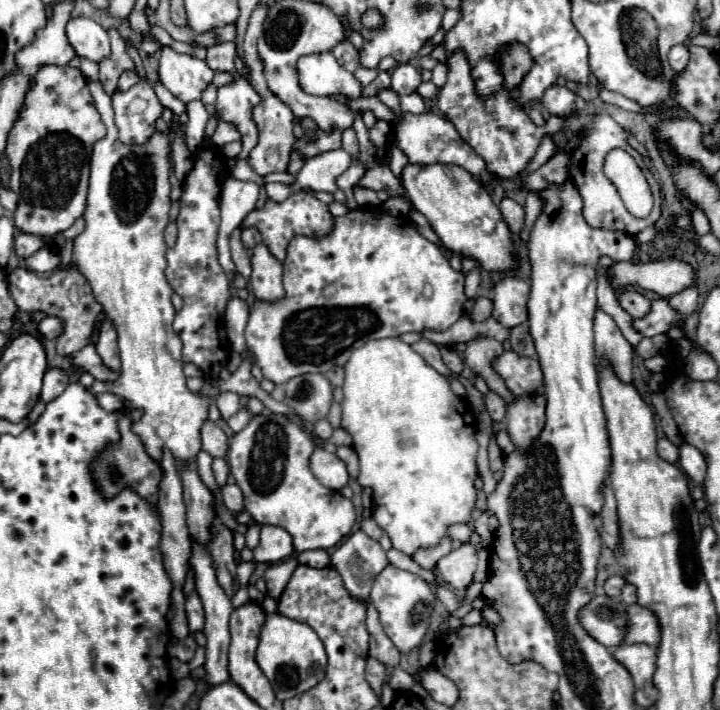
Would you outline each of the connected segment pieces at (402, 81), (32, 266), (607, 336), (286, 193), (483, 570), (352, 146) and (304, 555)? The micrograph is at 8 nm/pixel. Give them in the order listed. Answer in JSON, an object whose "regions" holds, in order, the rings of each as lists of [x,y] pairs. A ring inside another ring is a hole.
{"regions":[[[[397,64],[391,72],[391,88],[397,94],[413,94],[421,84],[421,74],[411,64]]],[[[47,244],[41,246],[33,256],[23,258],[23,264],[33,272],[49,272],[59,268],[61,256],[58,251]]],[[[601,308],[595,312],[595,352],[597,358],[607,358],[613,364],[615,374],[623,382],[631,380],[633,346],[625,340],[615,320]]],[[[265,184],[265,190],[267,190],[267,196],[273,200],[273,202],[281,202],[281,200],[287,200],[295,188],[293,186],[285,186],[285,184]]],[[[484,548],[478,550],[479,563],[475,571],[473,582],[486,581],[489,577],[489,553],[490,551]]],[[[349,128],[349,132],[343,132],[343,148],[351,154],[353,162],[359,160],[359,142],[357,142],[357,134],[353,128]]],[[[307,550],[299,554],[299,562],[313,568],[325,568],[329,566],[329,554],[325,550]]]]}

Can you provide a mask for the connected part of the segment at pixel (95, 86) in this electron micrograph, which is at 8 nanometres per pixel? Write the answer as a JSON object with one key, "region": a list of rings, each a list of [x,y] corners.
{"region":[[[89,82],[89,90],[107,126],[107,136],[93,148],[87,210],[83,216],[85,230],[73,240],[73,264],[91,284],[107,318],[115,322],[121,352],[119,380],[95,380],[91,392],[113,392],[129,400],[131,408],[141,408],[143,418],[133,424],[133,432],[143,440],[147,454],[159,462],[161,450],[169,448],[177,466],[181,466],[187,460],[195,460],[201,450],[199,430],[207,420],[209,400],[187,390],[181,340],[171,328],[175,310],[171,304],[173,288],[165,280],[167,244],[163,240],[171,210],[169,132],[153,132],[141,146],[117,144],[111,94],[103,90],[101,82]]]}

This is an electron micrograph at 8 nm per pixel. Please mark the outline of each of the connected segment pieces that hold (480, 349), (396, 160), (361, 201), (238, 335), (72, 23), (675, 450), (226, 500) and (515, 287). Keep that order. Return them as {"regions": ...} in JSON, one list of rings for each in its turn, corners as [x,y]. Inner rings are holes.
{"regions":[[[[477,338],[477,340],[467,342],[467,350],[463,352],[463,356],[465,356],[465,362],[473,368],[473,372],[475,374],[481,374],[487,380],[487,384],[489,384],[491,390],[495,390],[507,402],[511,402],[513,400],[511,392],[505,388],[503,380],[491,368],[491,360],[497,358],[501,352],[503,352],[503,346],[501,346],[499,340],[493,340],[493,338]]],[[[391,148],[391,162],[389,162],[389,168],[391,168],[391,172],[397,176],[397,178],[401,178],[401,172],[403,172],[403,168],[405,168],[405,164],[407,164],[409,160],[407,160],[407,156],[399,150],[399,148]]],[[[354,188],[354,197],[358,206],[373,206],[379,207],[382,205],[377,192],[367,188]]],[[[229,286],[231,298],[227,302],[227,310],[225,310],[225,328],[227,328],[227,336],[232,351],[244,355],[246,353],[246,341],[243,338],[243,330],[247,324],[247,316],[249,316],[249,306],[245,300],[241,300],[235,294],[235,288]]],[[[85,16],[71,18],[67,24],[67,40],[81,58],[99,62],[101,58],[109,56],[107,30],[91,18]]],[[[667,438],[659,440],[657,452],[659,452],[659,456],[661,456],[663,460],[667,460],[667,462],[671,462],[671,464],[675,464],[675,462],[679,460],[679,446],[675,446],[673,442],[669,442]]],[[[225,484],[221,488],[221,496],[223,496],[223,504],[233,512],[239,514],[243,508],[243,492],[237,484]]],[[[517,276],[503,278],[493,288],[493,318],[505,328],[513,328],[517,324],[527,322],[527,300],[529,300],[529,284]]]]}

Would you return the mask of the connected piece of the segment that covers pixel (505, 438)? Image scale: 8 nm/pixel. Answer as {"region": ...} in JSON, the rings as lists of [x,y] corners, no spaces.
{"region":[[[499,430],[499,432],[495,434],[495,440],[497,440],[499,448],[503,450],[503,454],[509,454],[509,452],[513,452],[513,450],[515,450],[515,444],[511,442],[511,438],[509,438],[507,430]]]}

